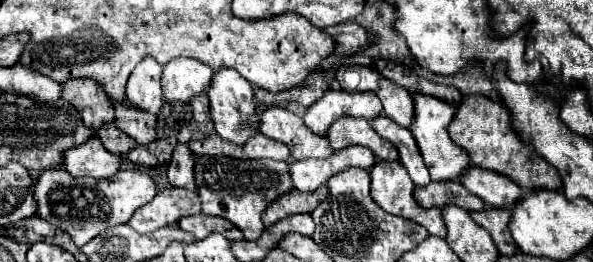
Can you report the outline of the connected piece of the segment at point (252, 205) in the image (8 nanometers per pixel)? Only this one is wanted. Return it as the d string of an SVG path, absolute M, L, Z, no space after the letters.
M202 156L196 160L196 186L202 200L202 214L220 216L238 226L246 240L258 240L264 232L260 220L270 202L294 190L290 164L276 160L234 160L224 156Z

